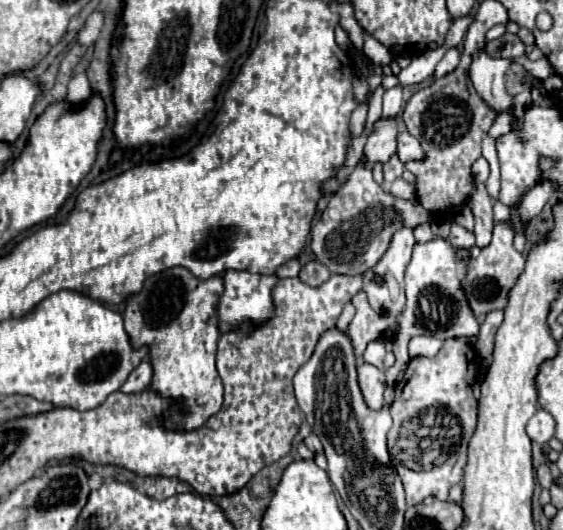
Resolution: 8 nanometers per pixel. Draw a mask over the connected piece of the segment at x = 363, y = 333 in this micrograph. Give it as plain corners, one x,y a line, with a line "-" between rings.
359,291
353,299
353,305
357,307
357,313
353,317
353,321
349,323
349,337
353,341
353,347
355,347
355,355
361,357
367,343
371,343
373,339
377,339
379,335
383,335
383,331
393,323
391,317
381,317
379,313
375,313
367,299
365,299
365,293

